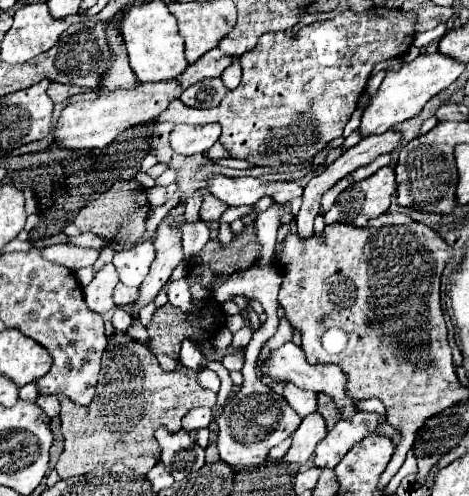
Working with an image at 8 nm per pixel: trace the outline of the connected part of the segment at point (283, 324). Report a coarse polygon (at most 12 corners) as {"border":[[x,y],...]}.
{"border":[[280,317],[276,333],[264,343],[258,355],[258,367],[272,351],[292,341],[294,327]]}

